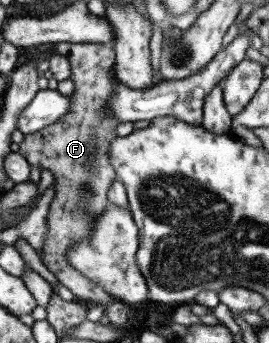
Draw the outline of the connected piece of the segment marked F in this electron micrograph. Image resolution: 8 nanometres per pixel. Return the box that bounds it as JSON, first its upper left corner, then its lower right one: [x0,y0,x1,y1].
[18,42,121,306]

